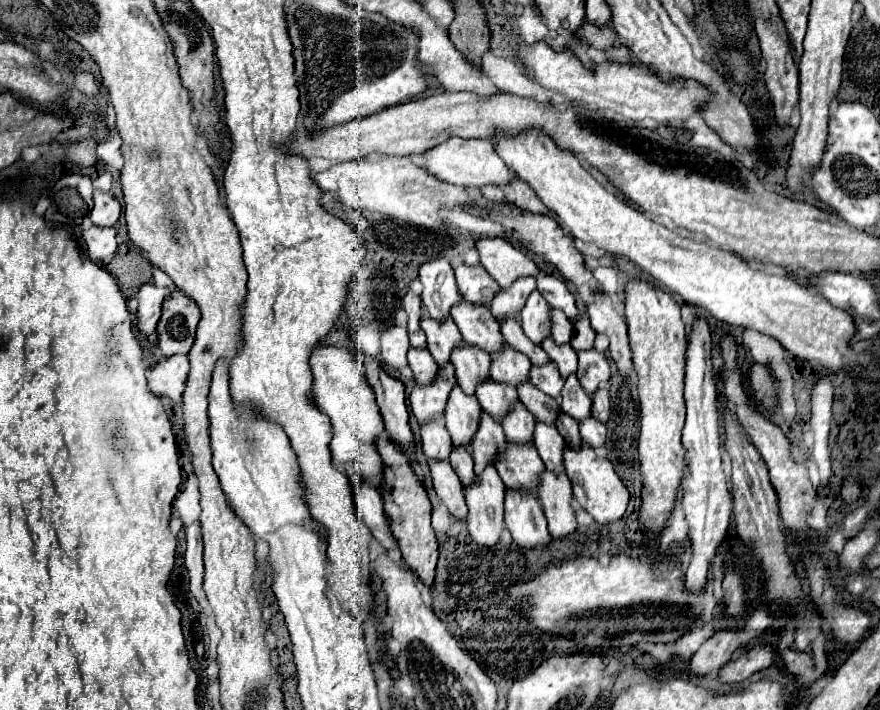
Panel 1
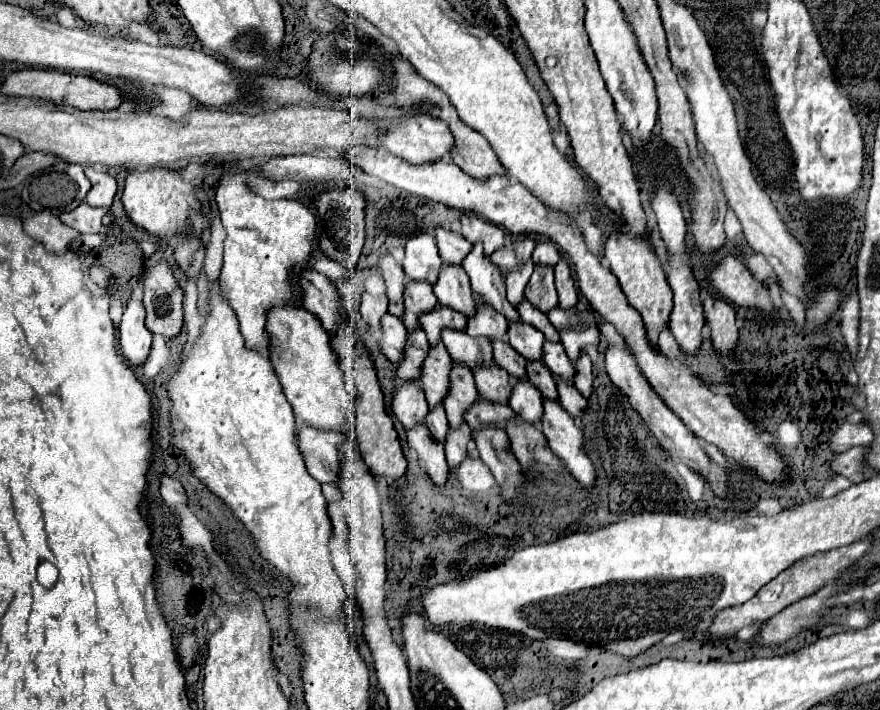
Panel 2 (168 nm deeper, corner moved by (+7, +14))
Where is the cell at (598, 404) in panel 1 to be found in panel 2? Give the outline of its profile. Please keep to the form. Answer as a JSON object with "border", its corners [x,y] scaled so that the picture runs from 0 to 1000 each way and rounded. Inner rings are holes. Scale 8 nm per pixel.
{"border":[[[660,496],[660,501],[653,510],[653,530],[651,530],[651,541],[653,546],[669,561],[674,552],[674,524],[672,524],[672,504],[667,501],[667,496]]]}

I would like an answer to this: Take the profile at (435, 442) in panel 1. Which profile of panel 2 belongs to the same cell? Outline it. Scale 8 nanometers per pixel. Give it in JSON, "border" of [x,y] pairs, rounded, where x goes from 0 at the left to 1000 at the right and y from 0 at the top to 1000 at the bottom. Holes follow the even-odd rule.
{"border":[[[449,535],[447,544],[447,561],[444,561],[444,577],[449,589],[460,600],[469,603],[469,597],[476,597],[488,580],[485,563],[481,549],[474,544],[474,538],[456,538]]]}

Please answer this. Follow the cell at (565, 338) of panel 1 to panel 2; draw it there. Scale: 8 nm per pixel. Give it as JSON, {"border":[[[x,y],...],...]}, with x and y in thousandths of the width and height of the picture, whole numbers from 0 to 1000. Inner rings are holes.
{"border":[[[615,372],[608,375],[601,400],[597,406],[597,420],[601,420],[601,425],[606,425],[617,439],[628,434],[628,428],[635,428],[628,397],[628,377]]]}

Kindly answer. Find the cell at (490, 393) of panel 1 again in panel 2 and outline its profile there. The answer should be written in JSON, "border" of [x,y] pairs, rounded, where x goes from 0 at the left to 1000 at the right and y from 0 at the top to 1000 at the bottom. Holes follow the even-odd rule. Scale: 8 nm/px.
{"border":[[[506,462],[501,468],[501,482],[506,485],[508,496],[519,510],[528,513],[542,513],[542,510],[556,510],[558,507],[558,482],[551,476],[535,476],[531,468],[519,468],[513,462]]]}

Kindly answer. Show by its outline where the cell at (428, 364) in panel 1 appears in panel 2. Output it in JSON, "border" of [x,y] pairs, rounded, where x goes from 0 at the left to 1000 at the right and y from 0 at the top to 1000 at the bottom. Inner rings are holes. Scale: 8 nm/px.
{"border":[[[438,442],[433,448],[433,465],[435,465],[435,476],[433,476],[431,493],[444,510],[451,510],[456,504],[456,490],[460,487],[463,465],[456,456],[456,451],[451,445],[447,445],[447,442]]]}

